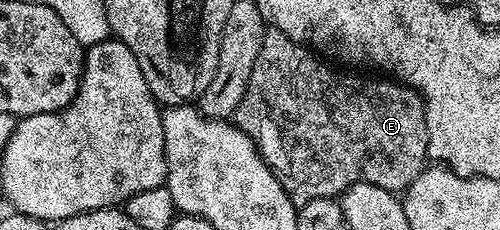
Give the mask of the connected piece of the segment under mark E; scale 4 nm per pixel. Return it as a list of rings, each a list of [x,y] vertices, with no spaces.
[[[275,28],[265,29],[262,46],[258,48],[258,58],[254,60],[254,72],[250,72],[246,92],[232,117],[235,125],[253,139],[257,148],[260,149],[264,163],[271,168],[274,176],[282,184],[284,191],[291,196],[292,203],[298,208],[305,206],[306,203],[315,198],[336,198],[359,182],[378,184],[378,188],[386,188],[393,192],[407,190],[408,185],[426,169],[426,163],[429,161],[424,97],[417,90],[404,85],[403,82],[389,80],[384,76],[376,76],[380,78],[363,78],[360,74],[343,74],[340,70],[331,70],[323,61],[327,62],[323,57],[313,53],[309,47],[303,46],[301,42],[290,40],[290,36],[286,36],[281,30]]]

